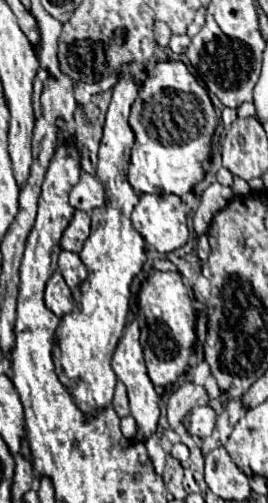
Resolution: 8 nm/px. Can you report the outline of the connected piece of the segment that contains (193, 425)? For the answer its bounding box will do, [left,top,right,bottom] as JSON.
[183,405,217,439]

